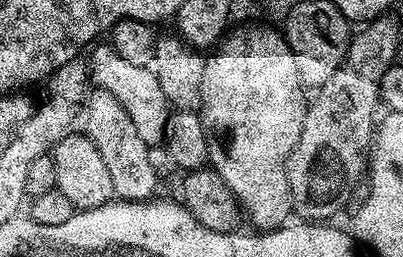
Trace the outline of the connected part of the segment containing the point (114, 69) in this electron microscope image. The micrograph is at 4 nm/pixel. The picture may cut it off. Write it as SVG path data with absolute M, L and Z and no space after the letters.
M108 42L97 43L87 56L86 68L95 67L96 79L109 84L109 92L116 96L130 122L134 122L134 130L138 130L138 138L142 138L142 142L146 142L149 146L163 145L170 105L166 94L162 94L162 86L158 86L158 78L154 78L151 67L139 68L130 66L130 62L122 62L122 58L118 58L118 54Z

